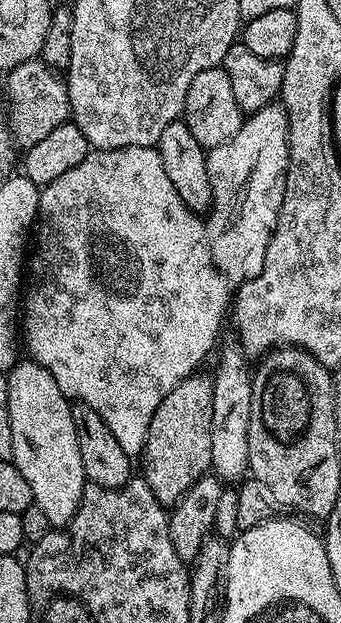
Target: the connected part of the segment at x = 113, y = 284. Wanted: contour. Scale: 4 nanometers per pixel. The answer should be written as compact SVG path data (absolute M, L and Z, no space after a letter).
M273 103L273 104L271 104L271 105L267 105L267 106L266 106L266 107L262 107L262 108L261 108L261 109L259 109L259 111L257 111L257 112L256 112L256 113L250 113L250 114L247 114L247 116L245 116L245 119L244 119L244 122L243 122L243 123L242 123L242 127L238 127L238 135L230 135L230 139L226 139L226 143L218 143L218 147L214 147L214 148L213 148L213 149L210 149L210 150L207 150L207 154L208 154L208 174L209 174L209 175L210 175L210 187L211 187L211 188L212 188L212 208L211 208L211 210L210 210L210 212L209 212L209 213L208 213L208 214L207 214L207 217L206 217L206 220L208 220L208 222L204 222L204 220L205 220L205 218L204 218L204 217L203 217L203 216L201 216L201 214L199 214L199 213L191 213L191 211L189 211L189 210L188 210L188 208L187 208L187 207L186 207L186 203L182 203L182 195L178 195L178 191L174 191L174 183L170 183L170 179L169 179L169 178L168 178L168 177L167 177L167 176L166 176L166 167L162 167L162 159L161 159L161 158L160 158L160 156L159 156L159 155L158 155L158 151L157 151L157 150L156 150L156 149L155 149L155 147L122 147L122 148L121 148L121 149L98 149L98 150L95 150L95 151L90 151L90 152L88 152L88 154L87 154L87 155L86 155L86 159L82 159L82 163L78 163L78 167L73 167L73 168L72 168L72 169L71 169L71 170L70 170L70 171L66 171L66 175L58 175L58 179L54 179L54 180L53 180L53 181L51 181L51 182L50 182L50 184L48 184L48 185L46 185L46 186L43 186L43 188L41 188L41 191L40 191L40 212L39 212L39 214L38 214L38 228L37 228L37 229L36 229L36 230L35 230L35 233L34 233L34 245L35 245L35 241L36 241L36 254L34 254L34 255L33 255L33 257L32 257L32 254L31 254L31 257L30 257L30 273L33 273L33 275L34 275L34 276L36 276L36 278L34 278L34 279L33 279L33 281L32 281L32 282L30 282L30 283L29 283L29 285L28 285L28 282L27 282L27 285L26 285L26 292L25 292L25 293L24 293L24 294L23 294L23 297L22 297L22 341L23 341L23 344L24 344L24 341L25 341L25 343L26 343L26 344L28 344L28 349L29 349L29 351L30 351L30 352L32 352L32 353L29 353L29 354L30 354L30 357L31 357L31 360L33 360L33 361L36 361L36 362L38 362L38 364L39 364L39 365L41 365L41 366L42 366L42 367L46 367L46 371L50 371L50 375L54 375L54 379L55 379L55 380L56 380L56 382L57 382L57 383L58 383L58 387L59 387L59 388L60 388L60 390L62 390L62 392L63 392L63 393L64 393L64 396L65 396L65 397L67 397L67 398L69 398L69 399L71 399L71 400L72 400L72 401L73 401L73 402L76 402L76 403L79 403L79 404L82 404L82 405L85 405L85 406L86 406L86 407L94 407L94 411L98 411L98 415L102 415L102 419L103 419L103 421L105 421L105 422L106 422L106 427L110 427L110 431L114 431L114 439L118 439L118 444L120 444L120 446L121 446L121 447L122 447L122 451L126 451L126 452L127 452L127 453L128 453L128 454L129 454L129 455L139 455L139 454L141 454L141 453L143 453L143 451L144 451L144 440L145 440L145 439L146 439L146 435L147 435L147 434L148 434L148 432L149 432L149 431L150 431L150 419L154 419L154 411L158 411L158 403L162 403L162 399L166 399L166 395L170 395L170 391L174 391L174 387L178 387L178 383L182 383L182 379L186 379L186 378L187 378L187 377L189 377L189 375L191 375L191 374L192 374L192 373L195 373L195 372L197 372L197 370L199 370L199 369L200 369L200 368L201 368L201 366L203 366L203 365L200 365L200 364L202 364L202 363L203 363L203 361L204 361L204 360L206 360L206 359L207 359L207 357L208 357L208 352L210 352L210 351L211 351L211 349L212 349L212 348L213 348L213 349L212 349L212 352L213 352L213 350L215 350L215 349L216 349L216 348L217 348L217 345L218 345L218 342L219 342L219 341L220 341L220 340L221 340L221 338L220 338L220 339L219 339L219 337L220 337L220 328L222 328L222 327L223 327L223 325L224 325L224 317L225 317L225 321L226 321L226 318L227 318L227 317L228 317L228 316L229 316L229 313L230 313L230 306L231 306L231 305L232 305L232 304L233 304L233 301L234 301L234 294L235 294L235 292L236 292L236 290L237 290L237 289L239 289L239 288L240 288L240 286L241 286L241 285L243 285L243 284L244 284L244 282L245 282L245 281L248 281L248 280L249 280L249 279L251 279L251 277L259 277L259 275L260 275L260 272L261 272L261 271L262 271L262 267L263 267L263 266L264 266L264 256L265 256L265 255L266 255L266 247L267 247L267 246L268 246L268 244L269 244L269 243L270 243L270 239L271 239L271 238L272 238L272 231L273 231L273 229L275 229L275 227L276 227L276 215L277 215L277 210L276 210L276 209L275 209L275 208L274 208L274 201L273 201L273 205L272 205L272 188L274 188L274 187L275 187L275 185L276 185L276 180L278 180L278 179L279 179L279 177L280 177L280 180L281 180L281 178L283 178L283 177L284 177L284 176L285 176L285 174L287 174L287 172L288 172L288 112L286 112L286 111L285 111L285 110L284 110L284 107L283 107L283 105L281 105L281 104L279 104L279 103Z

